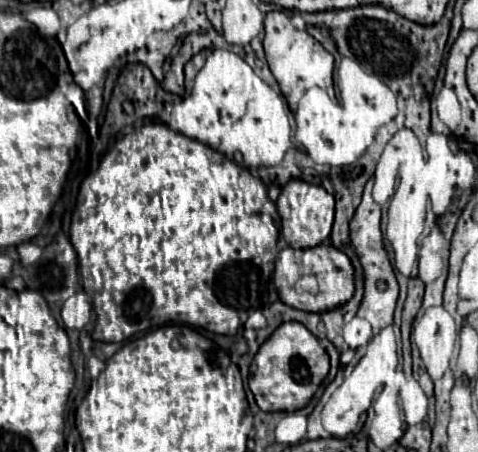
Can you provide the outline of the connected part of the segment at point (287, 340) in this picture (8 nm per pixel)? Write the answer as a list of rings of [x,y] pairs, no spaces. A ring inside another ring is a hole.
[[[283,322],[259,348],[250,366],[248,386],[266,412],[295,412],[309,404],[329,372],[329,356],[301,322]]]

